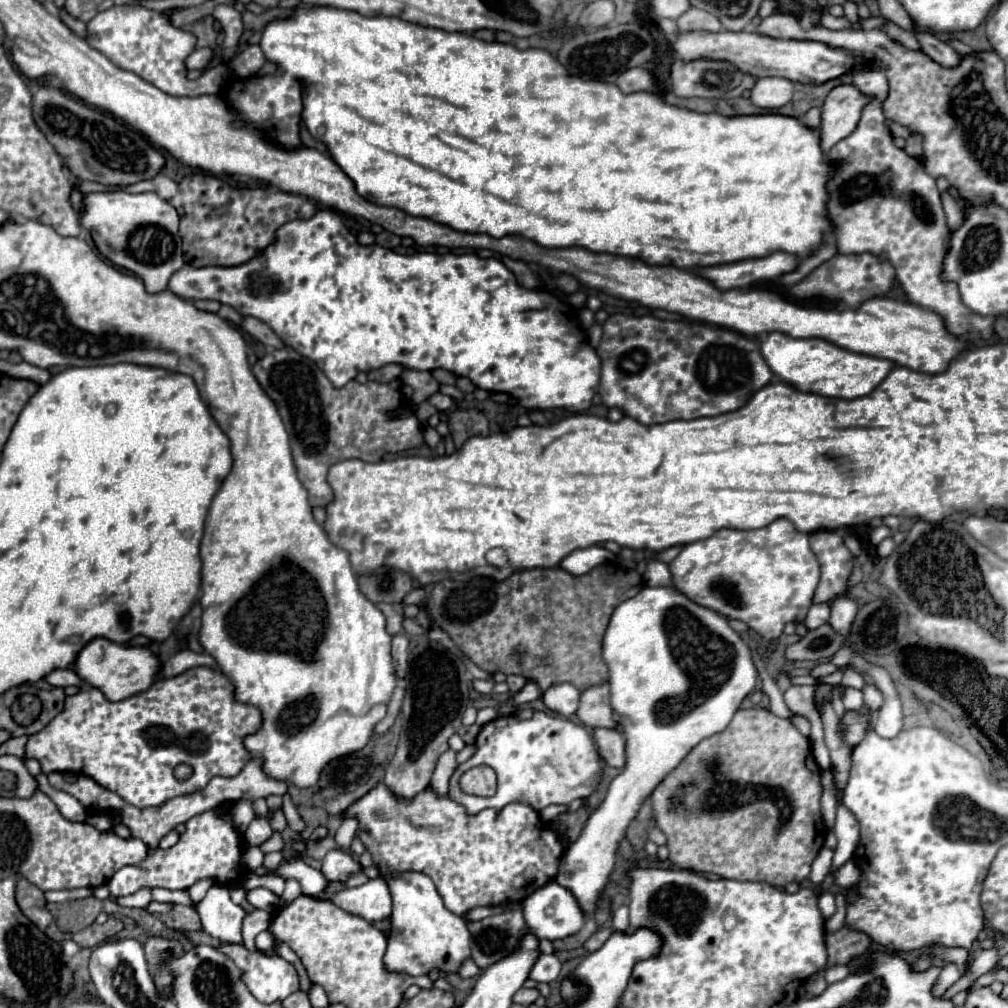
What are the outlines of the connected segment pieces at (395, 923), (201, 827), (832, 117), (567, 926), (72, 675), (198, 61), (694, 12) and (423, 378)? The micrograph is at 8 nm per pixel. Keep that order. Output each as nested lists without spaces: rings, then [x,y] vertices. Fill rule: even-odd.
[[[404,873],[396,879],[386,879],[392,893],[392,927],[384,953],[384,969],[402,975],[428,975],[432,969],[442,973],[458,973],[464,961],[470,959],[470,931],[466,919],[450,913],[432,883],[422,873]]]
[[[204,813],[202,817],[196,817],[198,821],[188,821],[186,833],[180,835],[180,843],[170,849],[158,849],[154,855],[148,853],[148,859],[136,867],[128,865],[122,867],[110,881],[110,893],[112,897],[126,897],[136,893],[144,885],[158,885],[166,889],[188,889],[202,877],[214,877],[218,883],[226,881],[238,881],[242,877],[240,869],[240,853],[242,853],[242,839],[232,827],[230,813],[216,815],[216,813]]]
[[[838,85],[828,93],[822,105],[822,125],[820,125],[824,153],[828,153],[838,141],[846,139],[856,129],[864,107],[872,99],[874,95],[866,95],[858,91],[854,85]]]
[[[556,881],[536,889],[522,903],[522,913],[532,935],[550,941],[574,935],[586,923],[586,915],[574,901],[574,895]]]
[[[56,669],[46,677],[46,681],[56,687],[68,687],[68,685],[82,687],[84,685],[84,681],[78,677],[78,673],[74,669]]]
[[[194,49],[186,59],[186,69],[204,69],[212,59],[212,49]]]
[[[690,7],[676,23],[684,33],[686,31],[710,31],[710,33],[722,31],[722,23],[712,13],[706,13],[704,9],[698,9],[698,7]]]
[[[406,369],[402,373],[402,383],[412,387],[412,401],[416,405],[428,401],[432,395],[440,393],[440,383],[428,373],[428,371],[414,371],[414,369]]]

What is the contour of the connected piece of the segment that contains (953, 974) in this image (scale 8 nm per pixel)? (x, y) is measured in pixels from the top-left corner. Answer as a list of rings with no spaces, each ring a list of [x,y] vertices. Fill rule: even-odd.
[[[956,963],[944,965],[944,969],[942,969],[940,977],[938,977],[938,983],[936,983],[936,987],[934,987],[934,995],[940,997],[940,995],[942,995],[952,983],[956,983],[960,977],[962,977],[962,973],[960,973],[960,969],[958,969]]]

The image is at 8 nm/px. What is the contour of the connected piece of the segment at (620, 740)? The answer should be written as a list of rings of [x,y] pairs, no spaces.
[[[596,727],[594,729],[594,741],[598,747],[600,757],[604,759],[606,765],[622,769],[626,763],[624,755],[624,737],[616,729],[606,729],[606,727]]]

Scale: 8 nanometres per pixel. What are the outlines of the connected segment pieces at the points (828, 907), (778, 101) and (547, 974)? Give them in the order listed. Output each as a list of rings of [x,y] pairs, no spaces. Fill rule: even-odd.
[[[822,893],[818,899],[818,907],[822,911],[822,917],[828,919],[830,915],[834,915],[836,911],[836,903],[834,903],[834,895],[832,893]]]
[[[762,77],[752,89],[752,103],[764,109],[778,109],[792,99],[794,83],[784,77]]]
[[[540,953],[530,969],[530,979],[534,979],[536,983],[550,983],[560,975],[560,967],[562,963],[554,953],[552,955]]]

